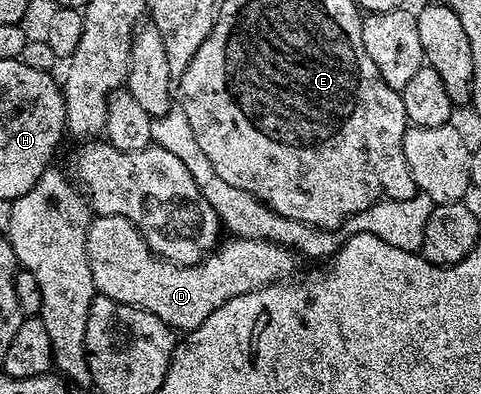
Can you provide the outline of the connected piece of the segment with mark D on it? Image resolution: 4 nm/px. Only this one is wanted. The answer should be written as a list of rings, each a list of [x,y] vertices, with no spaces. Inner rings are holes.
[[[97,214],[89,223],[87,232],[87,256],[91,264],[94,291],[102,298],[110,298],[128,306],[138,306],[141,310],[159,316],[177,332],[188,332],[199,328],[215,308],[227,304],[235,296],[243,296],[252,290],[280,283],[299,261],[298,255],[285,246],[276,246],[263,238],[243,238],[233,236],[230,242],[222,241],[216,251],[196,262],[194,266],[182,266],[176,262],[167,262],[153,253],[145,243],[143,236],[127,220],[118,214]]]

